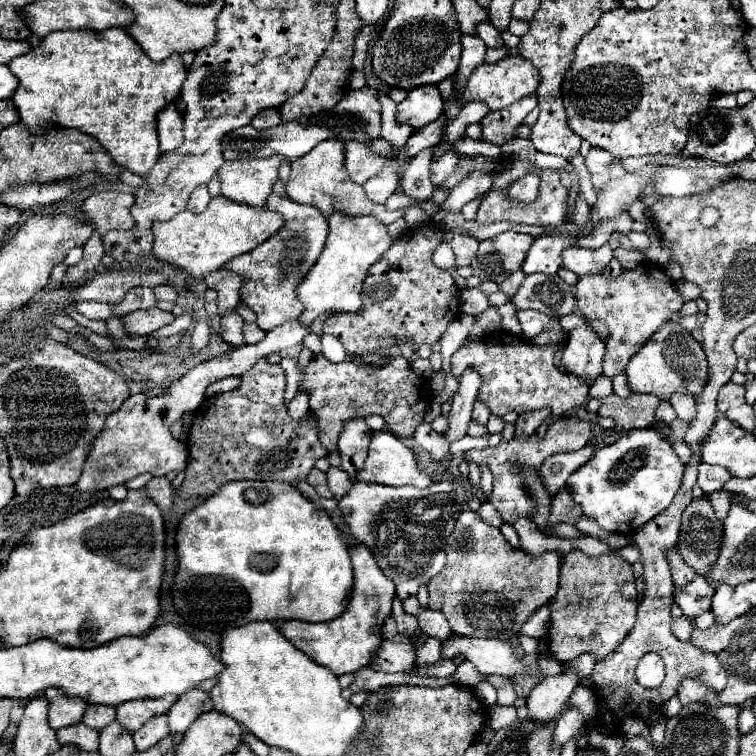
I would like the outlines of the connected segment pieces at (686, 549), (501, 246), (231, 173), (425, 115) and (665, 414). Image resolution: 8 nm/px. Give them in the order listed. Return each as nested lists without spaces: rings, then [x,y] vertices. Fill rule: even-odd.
[[[706,497],[694,499],[682,513],[678,539],[680,557],[698,573],[712,571],[722,547],[722,521],[718,521]]]
[[[506,231],[492,239],[480,241],[478,253],[472,261],[472,271],[480,281],[502,283],[510,273],[520,269],[528,247],[534,243],[532,235]]]
[[[280,157],[224,161],[218,171],[222,195],[252,207],[264,207],[274,183],[278,181],[278,169],[284,163]]]
[[[422,85],[408,93],[408,97],[398,105],[396,119],[408,123],[414,129],[420,129],[442,115],[444,99],[436,85]]]
[[[662,401],[656,409],[656,419],[664,421],[664,423],[672,423],[676,419],[676,411],[672,409],[672,405],[668,401]]]

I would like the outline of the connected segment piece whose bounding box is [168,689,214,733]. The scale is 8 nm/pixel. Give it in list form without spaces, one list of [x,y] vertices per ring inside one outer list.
[[[196,689],[192,695],[184,695],[184,699],[178,699],[168,711],[170,733],[186,733],[192,721],[210,709],[214,709],[214,705],[208,693]]]

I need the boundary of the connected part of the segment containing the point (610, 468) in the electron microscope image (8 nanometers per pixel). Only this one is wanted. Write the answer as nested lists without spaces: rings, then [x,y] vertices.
[[[644,427],[644,429],[632,429],[628,435],[620,437],[612,445],[600,447],[586,465],[582,465],[578,471],[570,475],[568,487],[570,487],[572,499],[582,505],[584,515],[596,519],[596,523],[602,529],[634,535],[636,529],[640,529],[648,519],[656,517],[660,511],[664,511],[672,503],[680,487],[682,475],[684,475],[684,463],[680,461],[672,445],[666,441],[666,437],[654,427]]]

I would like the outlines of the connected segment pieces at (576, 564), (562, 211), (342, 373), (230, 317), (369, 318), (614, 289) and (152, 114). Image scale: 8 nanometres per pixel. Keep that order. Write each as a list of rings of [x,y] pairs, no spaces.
[[[580,549],[566,553],[562,557],[560,589],[556,597],[550,599],[552,625],[548,637],[552,657],[562,663],[582,653],[594,653],[596,659],[604,659],[634,627],[638,607],[636,595],[632,567],[618,553],[602,553],[600,557],[590,557]]]
[[[542,171],[542,185],[536,201],[532,203],[520,203],[510,199],[508,189],[490,189],[478,207],[476,221],[478,223],[498,223],[498,221],[510,221],[510,223],[526,223],[526,225],[542,225],[542,227],[556,227],[566,221],[566,201],[568,201],[568,189],[562,185],[558,171]]]
[[[314,357],[304,369],[304,381],[300,389],[310,393],[310,411],[318,419],[320,439],[328,451],[334,449],[346,419],[366,417],[372,413],[384,415],[392,433],[400,437],[412,437],[432,401],[430,385],[424,377],[420,379],[412,371],[408,359],[404,357],[390,357],[390,361],[382,367],[354,361],[342,361],[336,365],[324,357]]]
[[[230,311],[226,315],[220,317],[220,335],[226,343],[230,345],[244,345],[244,337],[242,337],[242,317],[236,311]]]
[[[438,225],[408,229],[384,253],[384,259],[370,267],[362,289],[362,309],[326,319],[324,333],[340,337],[348,355],[384,353],[394,339],[402,337],[410,337],[416,345],[436,343],[454,321],[460,303],[460,289],[452,275],[432,263],[432,251],[438,243],[442,243],[442,229]]]
[[[640,263],[634,269],[622,269],[622,273],[616,279],[608,279],[604,273],[592,273],[592,275],[582,275],[578,277],[576,283],[576,299],[578,299],[578,309],[588,321],[600,319],[608,325],[608,339],[606,339],[606,355],[604,355],[604,375],[606,377],[616,377],[622,373],[630,361],[630,357],[652,337],[652,333],[670,319],[672,313],[676,313],[684,301],[680,299],[674,281],[664,273],[662,267],[654,263]]]
[[[120,27],[106,31],[82,29],[52,33],[44,37],[36,49],[12,59],[10,71],[20,79],[20,87],[16,89],[12,101],[20,113],[20,119],[32,131],[44,127],[46,123],[60,123],[62,127],[80,129],[82,133],[96,137],[118,165],[128,167],[140,177],[154,167],[160,155],[156,113],[178,97],[186,79],[186,67],[180,55],[170,55],[168,59],[154,63],[126,33],[126,29]]]

